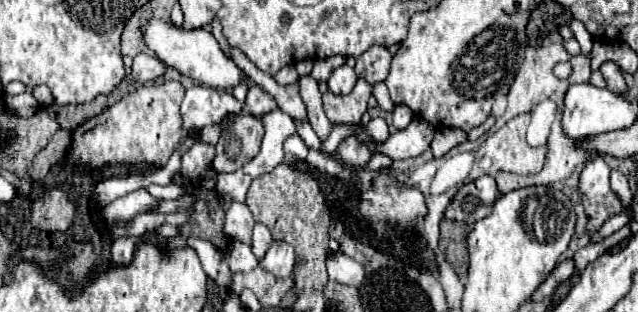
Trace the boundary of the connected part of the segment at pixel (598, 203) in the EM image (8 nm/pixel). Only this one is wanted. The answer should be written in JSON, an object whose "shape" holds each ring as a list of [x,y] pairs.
{"shape":[[[600,155],[586,161],[580,173],[580,199],[588,215],[586,233],[592,235],[610,217],[622,213],[620,199],[610,189],[610,169]]]}

